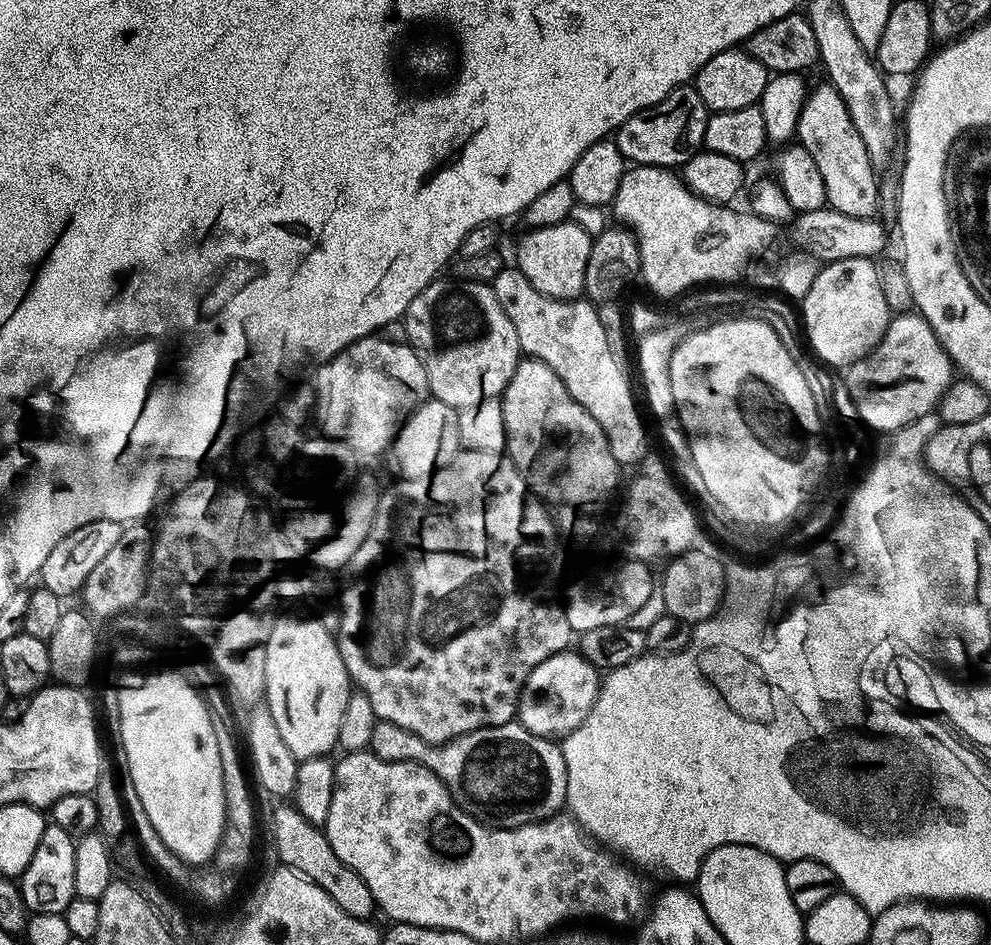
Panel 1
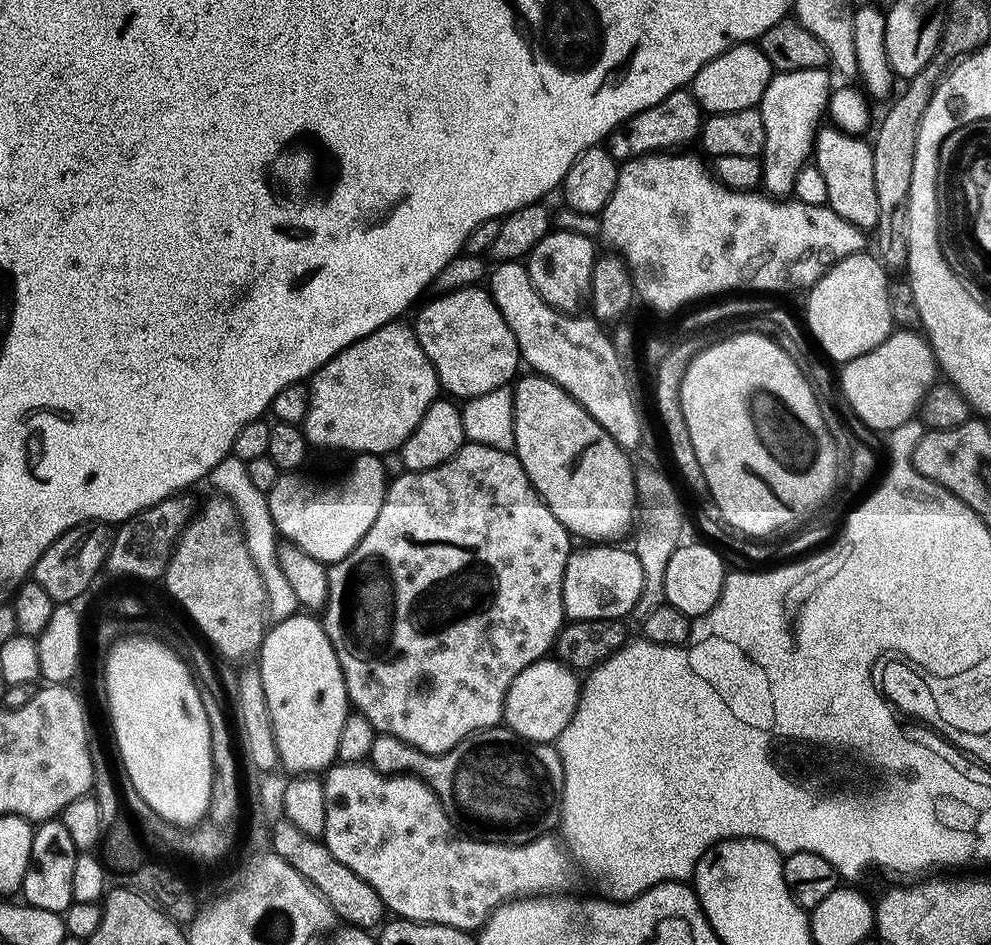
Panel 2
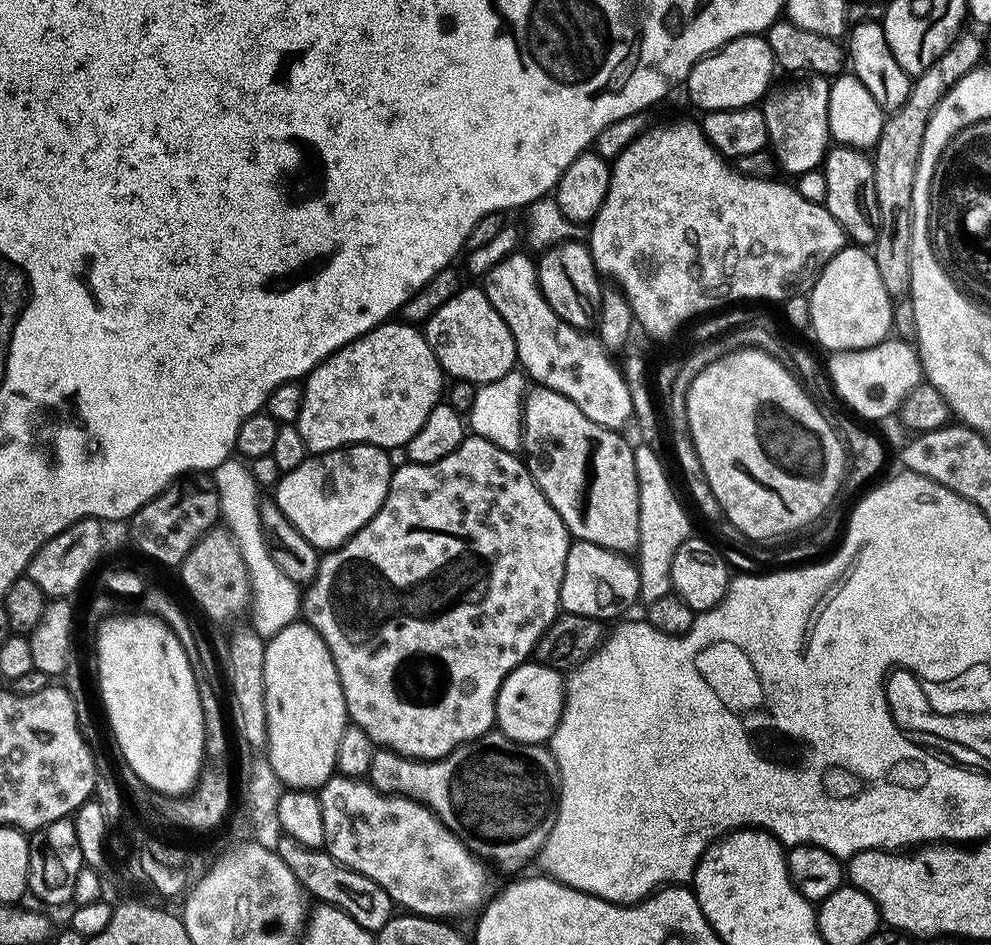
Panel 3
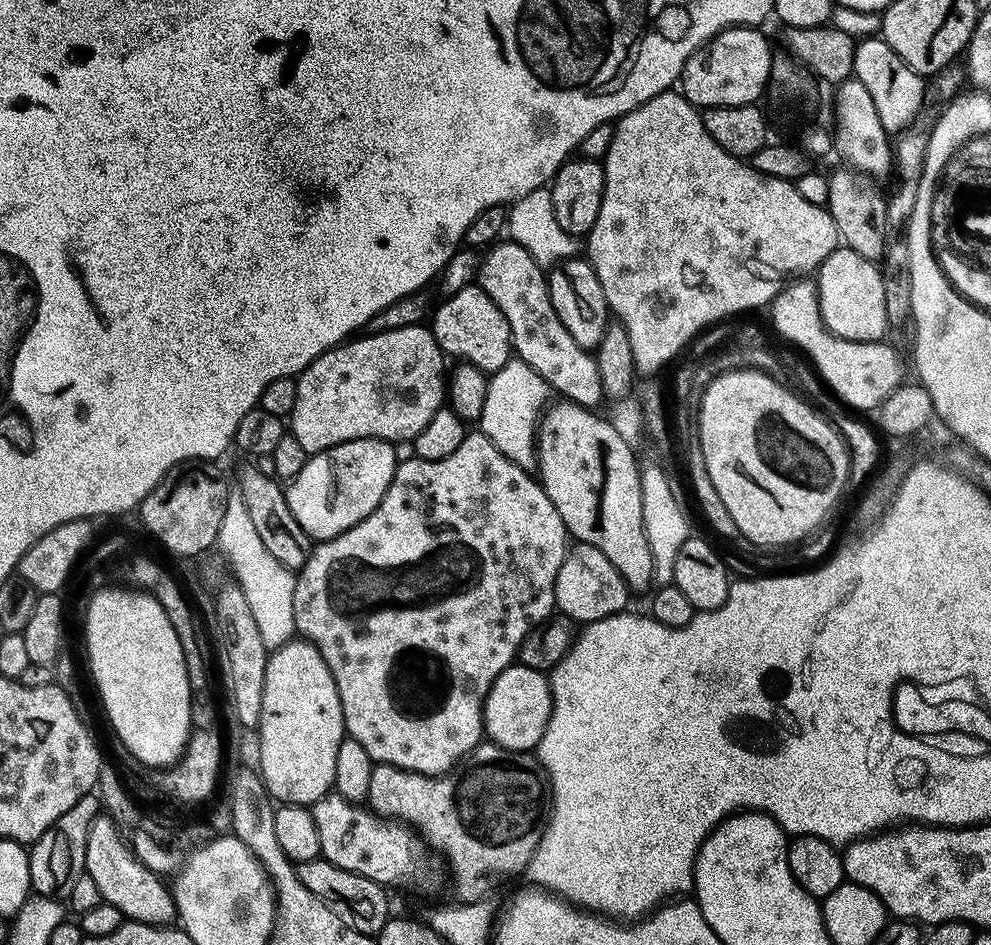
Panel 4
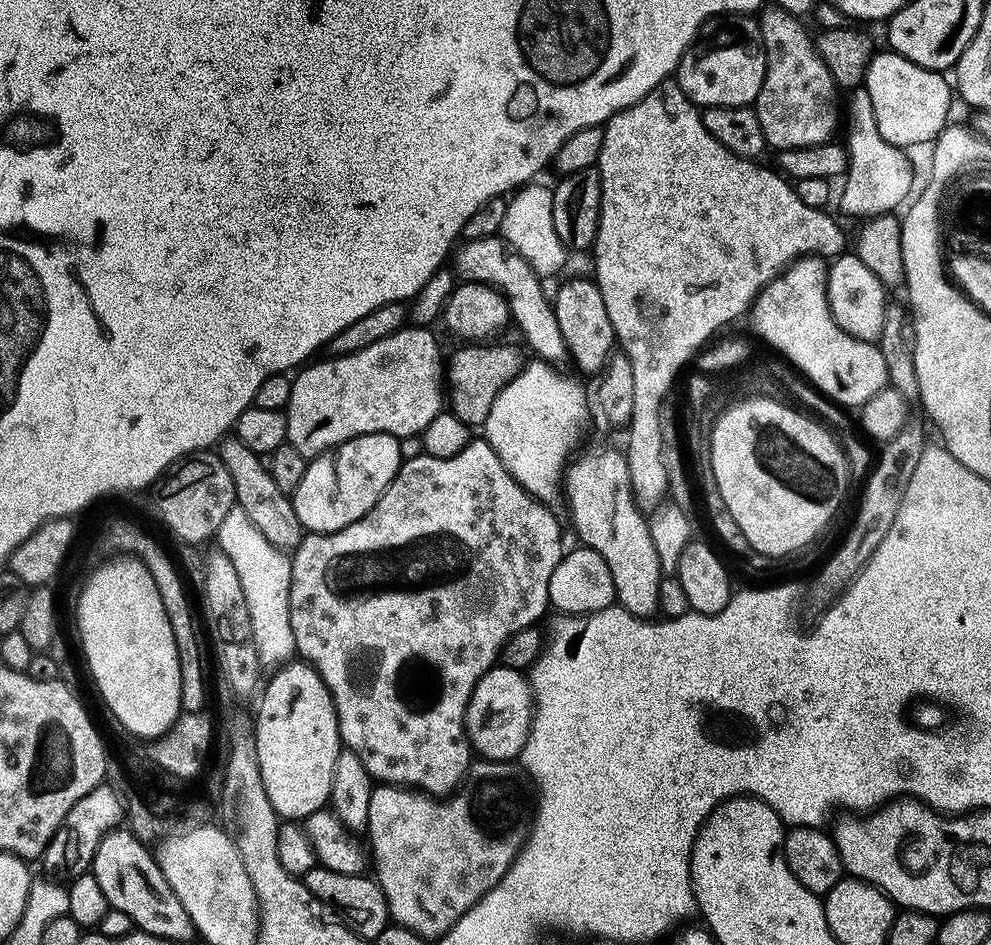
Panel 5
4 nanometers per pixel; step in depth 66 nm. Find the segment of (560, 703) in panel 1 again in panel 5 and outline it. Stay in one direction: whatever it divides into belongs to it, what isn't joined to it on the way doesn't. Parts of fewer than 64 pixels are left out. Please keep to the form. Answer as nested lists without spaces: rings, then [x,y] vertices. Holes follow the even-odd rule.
[[[493,666],[489,672],[482,674],[480,681],[474,686],[467,708],[464,709],[464,731],[468,734],[468,743],[474,749],[475,755],[485,760],[515,761],[528,737],[533,711],[532,685],[523,671]]]

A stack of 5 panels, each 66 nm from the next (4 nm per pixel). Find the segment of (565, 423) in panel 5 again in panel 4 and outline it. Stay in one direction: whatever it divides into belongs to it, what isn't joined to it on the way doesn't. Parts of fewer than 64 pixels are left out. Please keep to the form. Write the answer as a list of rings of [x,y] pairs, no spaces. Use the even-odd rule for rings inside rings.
[[[510,358],[506,366],[487,377],[487,382],[485,405],[478,421],[479,431],[485,432],[490,442],[494,442],[494,446],[498,446],[498,450],[502,450],[502,454],[506,454],[506,458],[513,460],[518,467],[531,469],[536,464],[538,425],[549,403],[548,383],[519,358]]]

